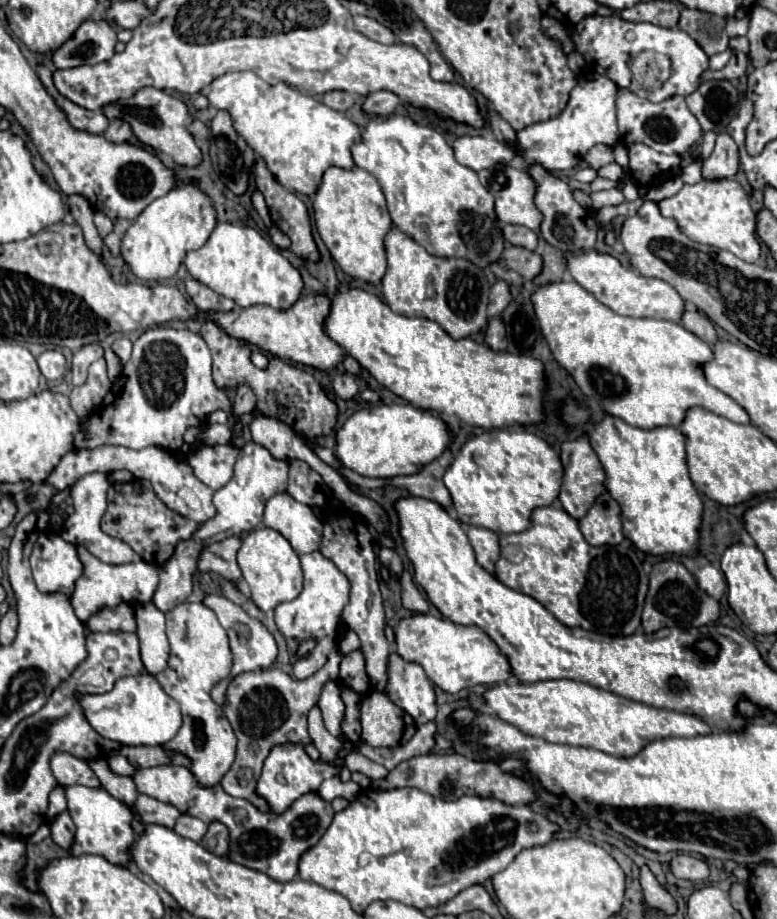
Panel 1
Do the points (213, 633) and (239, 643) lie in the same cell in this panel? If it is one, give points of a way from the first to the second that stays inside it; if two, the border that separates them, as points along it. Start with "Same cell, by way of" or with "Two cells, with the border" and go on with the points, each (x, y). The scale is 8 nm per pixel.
Two cells, with the border (202, 602), (204, 606), (207, 606), (216, 614), (218, 622), (226, 630), (229, 638), (233, 662), (230, 675), (223, 680)

